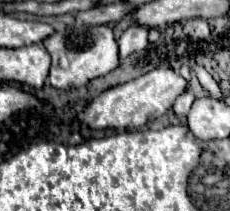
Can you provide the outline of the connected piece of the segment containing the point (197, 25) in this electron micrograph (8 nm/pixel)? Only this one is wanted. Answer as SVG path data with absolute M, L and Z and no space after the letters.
M194 18L194 20L186 20L184 22L184 34L190 36L190 38L208 38L210 36L210 26L206 20L202 18Z

